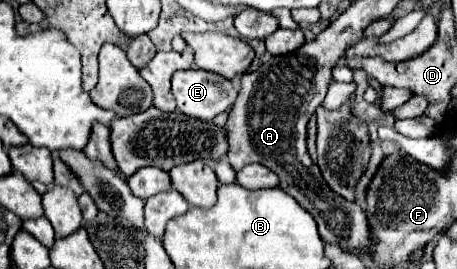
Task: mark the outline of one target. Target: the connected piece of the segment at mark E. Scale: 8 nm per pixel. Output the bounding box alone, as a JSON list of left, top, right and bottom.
[173,68,237,122]

